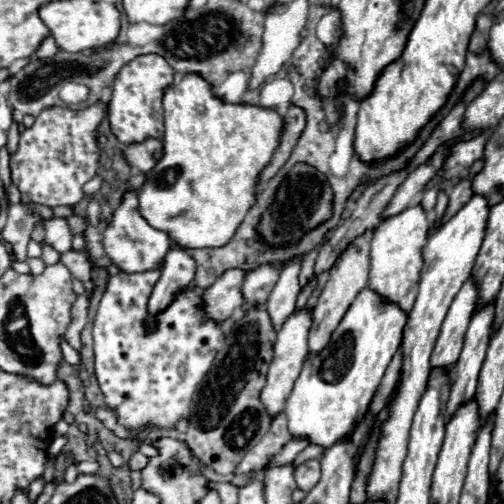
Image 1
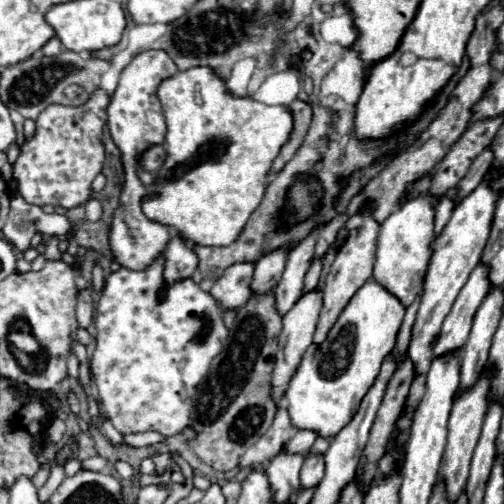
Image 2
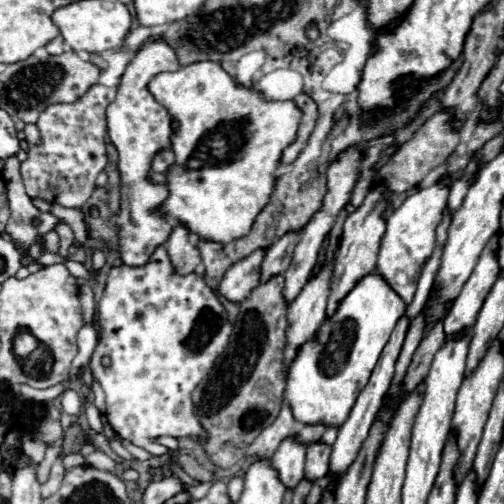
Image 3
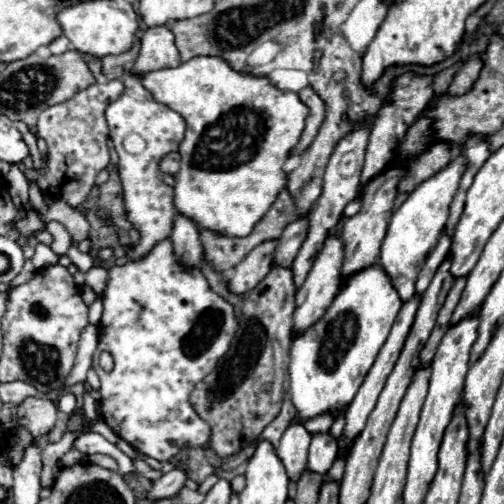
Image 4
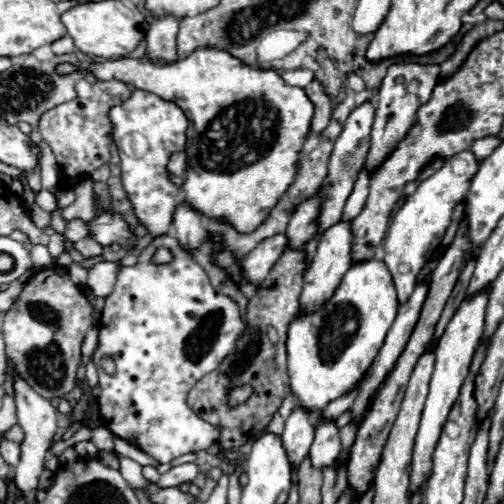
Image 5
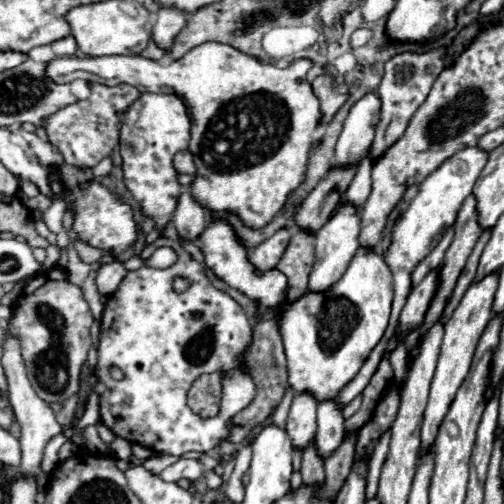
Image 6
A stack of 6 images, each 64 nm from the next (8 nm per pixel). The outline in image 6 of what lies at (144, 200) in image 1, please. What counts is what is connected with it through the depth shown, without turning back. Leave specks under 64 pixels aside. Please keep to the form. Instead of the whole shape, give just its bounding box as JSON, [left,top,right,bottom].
[46,42,320,228]

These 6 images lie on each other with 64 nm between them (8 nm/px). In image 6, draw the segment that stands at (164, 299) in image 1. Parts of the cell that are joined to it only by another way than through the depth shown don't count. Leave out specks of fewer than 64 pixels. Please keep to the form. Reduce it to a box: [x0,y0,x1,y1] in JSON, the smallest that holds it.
[172,192,208,238]

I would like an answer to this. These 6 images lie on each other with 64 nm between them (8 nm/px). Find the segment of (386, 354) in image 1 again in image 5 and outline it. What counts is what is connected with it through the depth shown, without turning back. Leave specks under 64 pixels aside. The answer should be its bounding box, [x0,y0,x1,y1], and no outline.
[288,260,398,412]

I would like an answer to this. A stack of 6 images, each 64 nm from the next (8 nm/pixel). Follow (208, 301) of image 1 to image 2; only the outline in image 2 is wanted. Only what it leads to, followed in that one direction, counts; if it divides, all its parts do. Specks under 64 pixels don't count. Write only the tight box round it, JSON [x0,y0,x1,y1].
[210,264,256,308]

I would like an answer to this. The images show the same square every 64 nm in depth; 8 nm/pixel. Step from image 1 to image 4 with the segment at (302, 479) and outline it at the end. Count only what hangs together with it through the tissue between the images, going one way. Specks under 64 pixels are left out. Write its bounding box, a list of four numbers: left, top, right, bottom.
[308,432,338,474]

